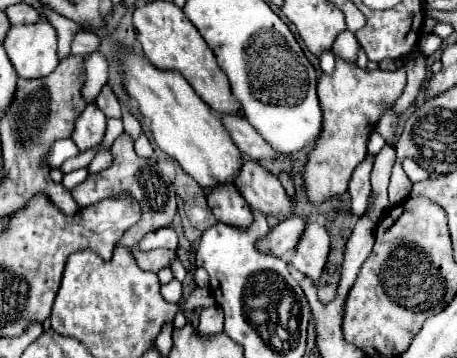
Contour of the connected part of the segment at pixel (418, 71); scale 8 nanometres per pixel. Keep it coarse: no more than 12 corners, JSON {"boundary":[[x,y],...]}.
{"boundary":[[426,57],[408,63],[408,83],[396,101],[398,115],[414,103],[426,81]]}

